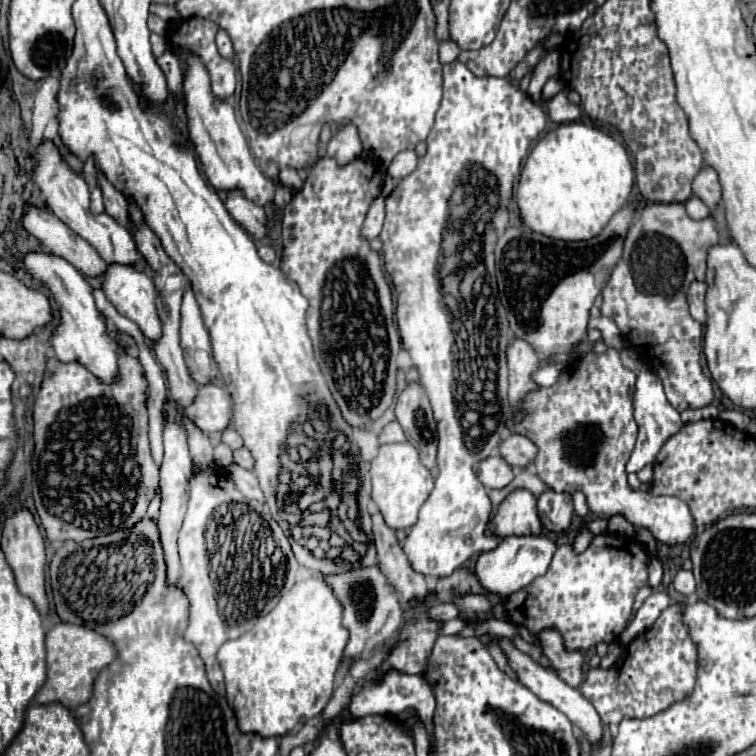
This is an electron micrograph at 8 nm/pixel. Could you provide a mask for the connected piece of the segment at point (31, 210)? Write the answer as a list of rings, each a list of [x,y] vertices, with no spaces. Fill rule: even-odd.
[[[24,204],[22,226],[28,234],[36,236],[44,248],[66,258],[86,276],[102,276],[102,272],[106,270],[106,262],[98,256],[98,252],[52,212]]]

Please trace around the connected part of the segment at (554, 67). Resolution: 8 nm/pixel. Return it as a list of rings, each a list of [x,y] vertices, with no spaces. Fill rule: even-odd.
[[[546,56],[536,64],[530,76],[530,86],[528,86],[528,96],[534,98],[534,102],[540,102],[542,98],[542,86],[546,84],[548,78],[552,78],[558,72],[558,60],[552,56]]]

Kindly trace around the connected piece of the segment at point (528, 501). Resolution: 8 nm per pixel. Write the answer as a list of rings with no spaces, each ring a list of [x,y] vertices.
[[[528,490],[510,492],[492,518],[492,532],[502,538],[540,534],[542,524],[536,512],[536,498]]]

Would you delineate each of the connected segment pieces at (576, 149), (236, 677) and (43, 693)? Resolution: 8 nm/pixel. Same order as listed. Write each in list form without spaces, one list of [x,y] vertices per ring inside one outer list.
[[[570,122],[550,130],[532,148],[520,174],[516,202],[522,220],[530,230],[558,240],[586,240],[594,238],[594,234],[600,234],[602,226],[606,226],[606,222],[628,202],[632,184],[634,184],[634,170],[626,154],[626,148],[596,126]]]
[[[310,576],[296,582],[266,616],[258,618],[252,630],[226,642],[216,654],[226,678],[226,698],[236,712],[238,728],[262,736],[284,736],[300,728],[306,720],[318,716],[332,698],[334,676],[342,664],[346,644],[348,630],[342,626],[342,604],[324,578]]]
[[[60,622],[46,632],[46,664],[48,664],[48,678],[44,686],[36,692],[34,702],[50,704],[58,702],[70,712],[74,712],[80,704],[84,704],[92,694],[92,684],[98,672],[114,660],[114,646],[110,640],[102,638],[98,632],[86,626],[74,626]]]

